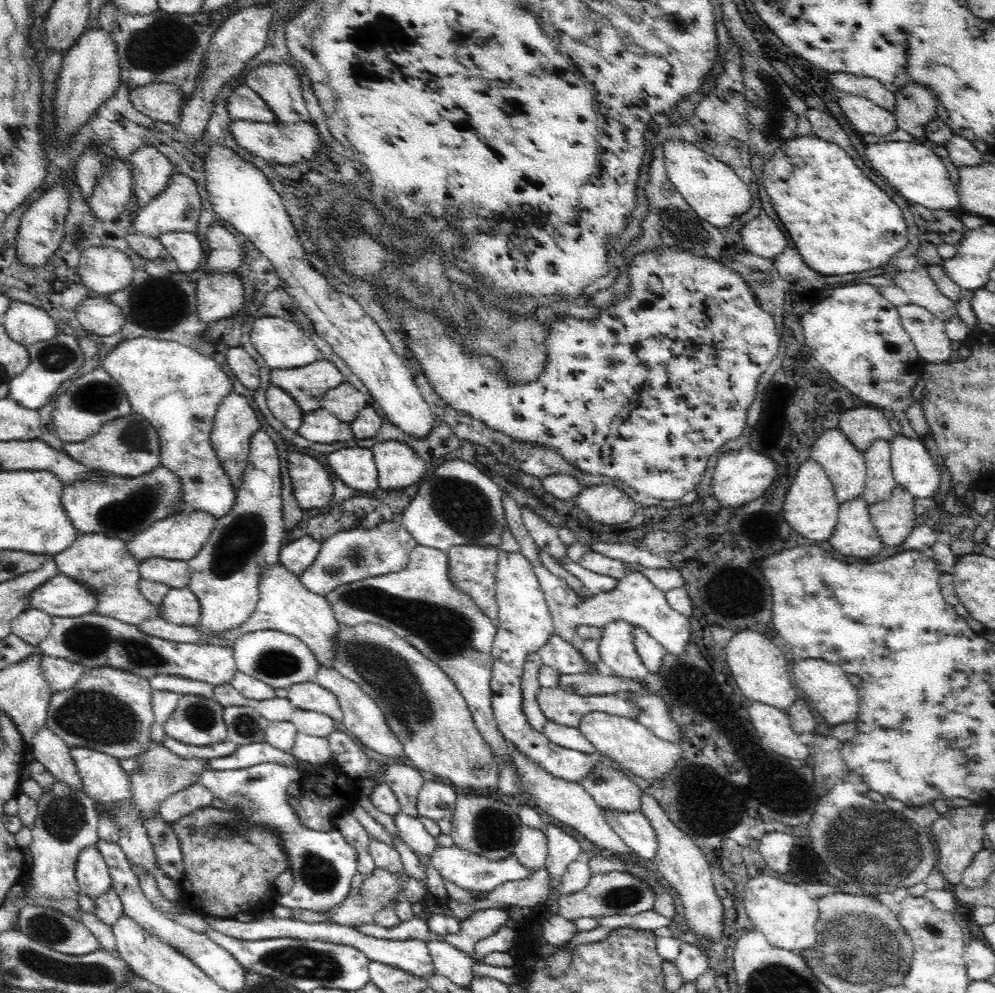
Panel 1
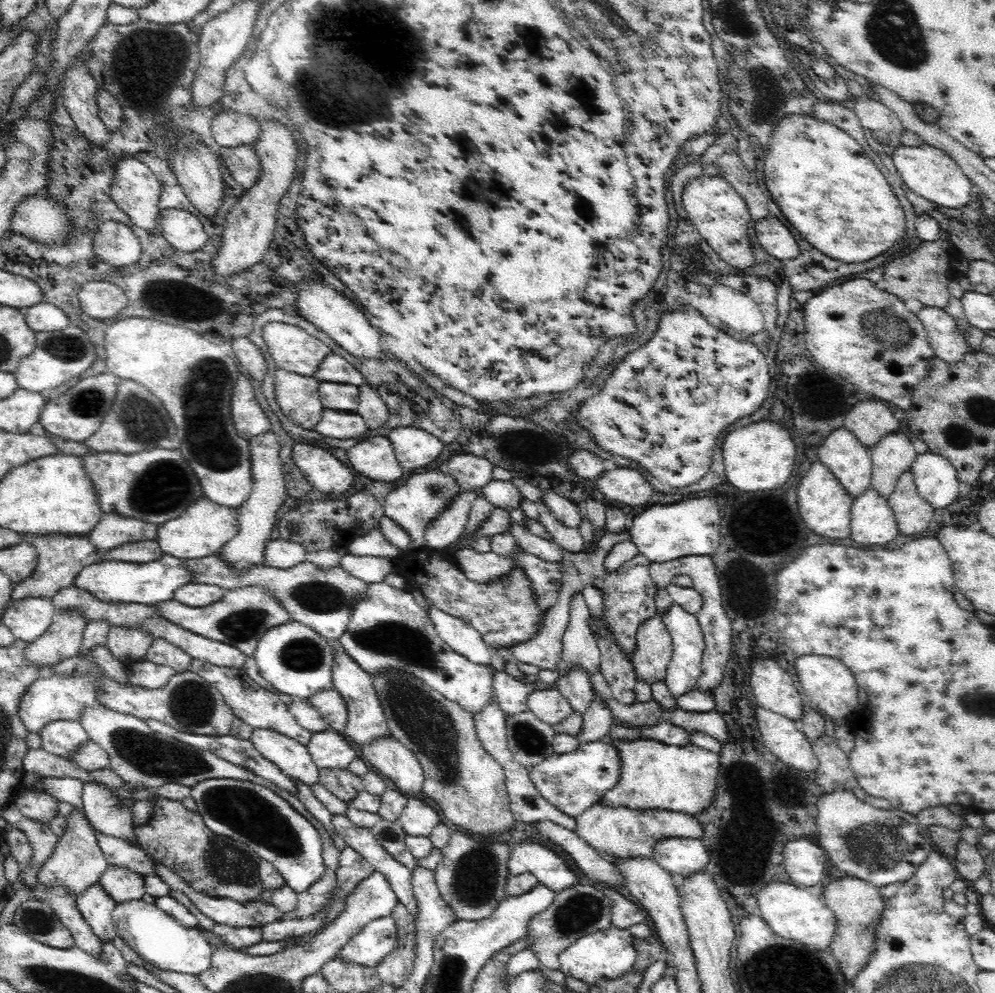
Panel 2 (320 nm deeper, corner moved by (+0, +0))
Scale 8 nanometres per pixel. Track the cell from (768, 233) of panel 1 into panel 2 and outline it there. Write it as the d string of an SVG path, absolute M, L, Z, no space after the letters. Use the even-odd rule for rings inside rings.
M768 216L755 224L757 241L762 248L779 261L791 261L800 254L796 240L792 238L791 230L784 226L779 218Z

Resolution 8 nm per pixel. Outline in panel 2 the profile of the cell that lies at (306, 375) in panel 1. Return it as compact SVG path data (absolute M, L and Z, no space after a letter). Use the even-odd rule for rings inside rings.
M332 352L320 363L313 377L319 382L328 381L357 387L365 383L364 375L355 366L346 358Z

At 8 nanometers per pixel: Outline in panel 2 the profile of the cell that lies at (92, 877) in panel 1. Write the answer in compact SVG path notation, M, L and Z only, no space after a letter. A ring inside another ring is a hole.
M99 883L90 885L80 896L77 896L77 907L80 916L92 933L97 936L102 944L114 942L118 937L115 922L112 922L112 911L116 903L104 893Z

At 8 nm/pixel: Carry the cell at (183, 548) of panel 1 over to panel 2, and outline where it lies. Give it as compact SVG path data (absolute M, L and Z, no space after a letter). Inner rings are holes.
M205 496L195 500L184 511L179 518L174 518L158 528L156 542L160 545L163 554L190 560L214 555L226 542L236 538L240 530L237 507L218 505Z

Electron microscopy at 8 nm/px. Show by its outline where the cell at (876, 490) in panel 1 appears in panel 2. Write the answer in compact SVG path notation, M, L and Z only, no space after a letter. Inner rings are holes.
M890 433L884 435L874 446L869 447L869 456L872 464L871 486L888 499L896 489L900 476L912 467L917 458L913 442L904 433Z

